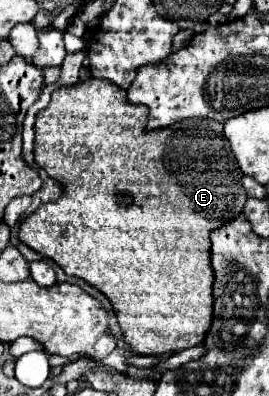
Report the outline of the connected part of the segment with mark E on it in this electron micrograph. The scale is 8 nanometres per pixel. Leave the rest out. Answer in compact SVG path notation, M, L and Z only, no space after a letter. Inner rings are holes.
M87 78L87 80L77 82L77 84L73 84L73 86L59 86L59 88L51 94L49 106L47 106L45 110L37 112L37 120L35 120L35 150L33 150L33 154L35 154L35 162L37 162L37 164L39 164L53 180L57 180L57 182L63 184L65 194L63 194L61 200L57 200L57 202L47 202L47 204L39 206L31 216L27 216L27 218L23 220L23 224L21 224L19 238L21 238L21 242L25 242L27 246L31 246L33 250L37 250L37 252L41 252L43 256L55 260L67 276L83 278L85 282L89 282L91 286L95 286L97 290L101 290L101 292L111 300L113 310L117 312L117 320L119 320L121 332L123 332L123 338L125 338L127 346L129 346L133 352L139 352L139 354L171 354L171 352L181 352L181 350L185 350L185 348L197 346L197 344L205 338L207 328L211 326L211 318L213 318L213 312L211 312L211 284L213 284L213 270L211 270L211 266L209 266L209 246L211 246L211 244L209 244L209 234L211 234L215 228L219 228L223 222L227 222L229 218L235 218L239 212L243 212L247 194L245 194L243 184L241 184L243 172L241 172L241 168L237 166L237 160L235 160L235 156L233 156L233 152L231 152L231 146L227 144L227 138L223 136L223 124L221 124L221 122L215 122L215 120L185 120L185 122L181 122L181 124L173 124L173 126L167 126L167 128L157 130L157 132L147 132L147 128L145 128L147 114L149 114L149 108L147 108L147 106L143 106L143 104L131 104L131 102L127 100L127 92L125 92L123 88L119 88L117 84L111 84L109 80L103 80L103 78Z

